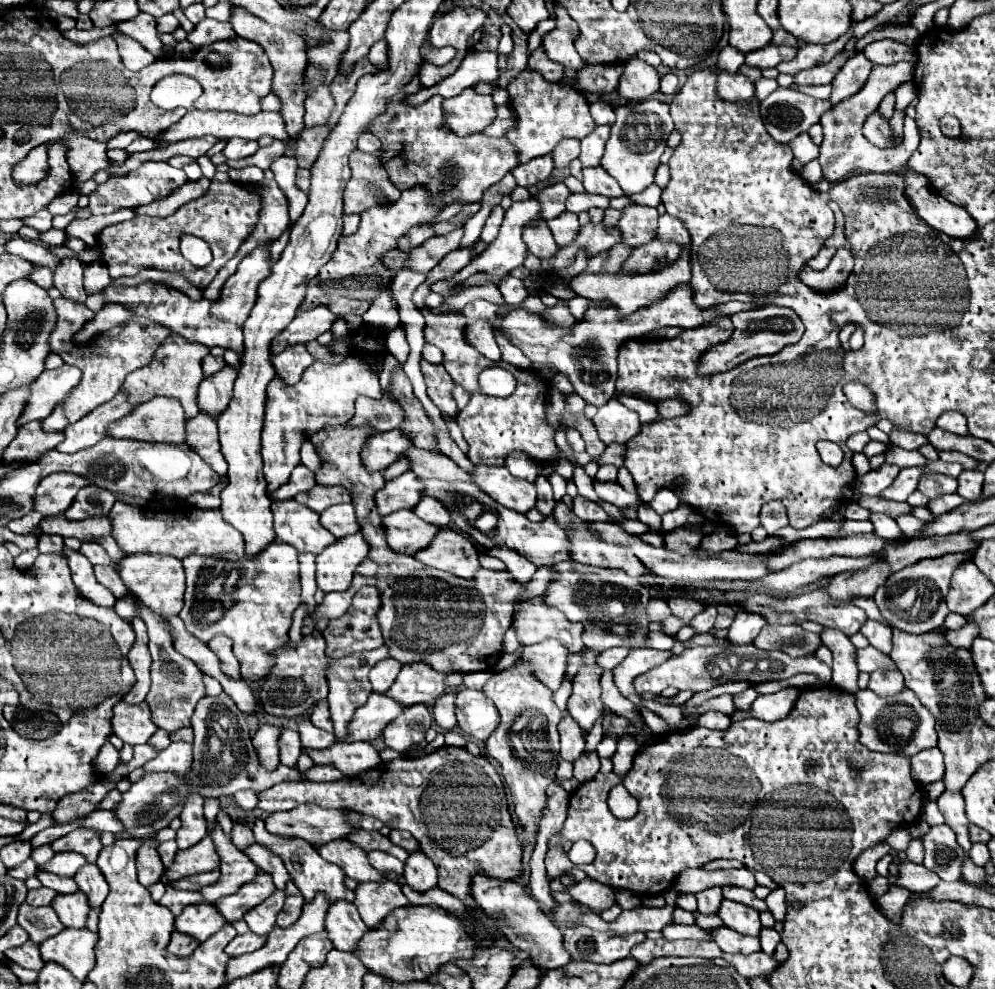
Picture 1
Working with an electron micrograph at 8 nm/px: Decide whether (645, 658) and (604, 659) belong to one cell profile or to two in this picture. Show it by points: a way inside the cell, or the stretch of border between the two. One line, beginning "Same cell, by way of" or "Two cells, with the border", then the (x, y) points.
Two cells, with the border (613, 672), (613, 670), (618, 665), (620, 665), (620, 663), (622, 663), (622, 661), (624, 661), (624, 659), (626, 659), (630, 652), (635, 648)

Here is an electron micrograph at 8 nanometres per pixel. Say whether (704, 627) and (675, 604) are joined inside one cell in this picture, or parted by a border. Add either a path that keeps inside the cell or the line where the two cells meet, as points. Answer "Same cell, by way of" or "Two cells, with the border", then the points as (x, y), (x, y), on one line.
Two cells, with the border (689, 625), (690, 621), (696, 615), (698, 615), (698, 613), (701, 613), (704, 610), (705, 605)

